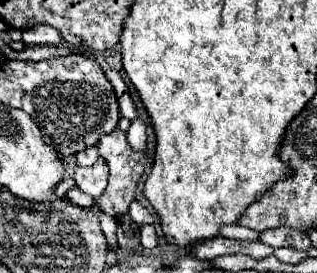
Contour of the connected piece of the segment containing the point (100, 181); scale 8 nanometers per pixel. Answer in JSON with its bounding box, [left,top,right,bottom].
[73,159,109,197]

